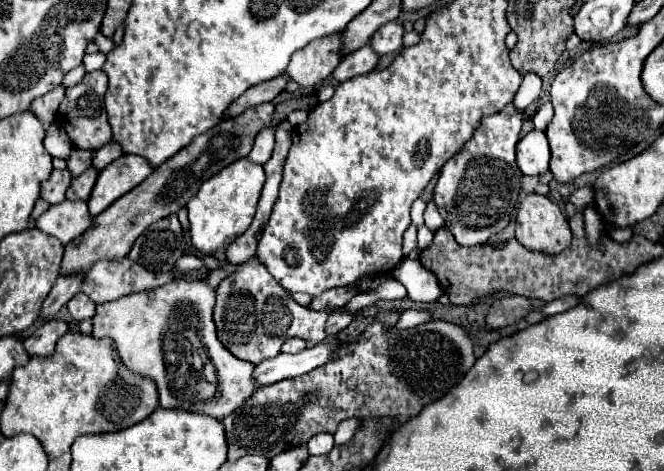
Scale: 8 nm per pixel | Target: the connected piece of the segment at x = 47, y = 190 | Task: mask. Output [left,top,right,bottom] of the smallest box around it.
[42,169,72,205]

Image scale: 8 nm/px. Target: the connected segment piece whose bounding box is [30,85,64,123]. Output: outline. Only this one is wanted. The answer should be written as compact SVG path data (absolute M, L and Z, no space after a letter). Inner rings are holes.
M58 85L56 89L52 89L50 93L38 97L32 101L30 105L30 111L42 121L42 123L54 123L56 119L56 111L60 107L60 101L64 97L64 87Z

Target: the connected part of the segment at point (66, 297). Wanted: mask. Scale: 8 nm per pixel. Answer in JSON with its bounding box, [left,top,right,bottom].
[40,275,84,321]

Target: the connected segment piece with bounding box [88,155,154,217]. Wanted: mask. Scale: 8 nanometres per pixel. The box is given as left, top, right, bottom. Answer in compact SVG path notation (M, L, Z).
M122 155L110 165L106 165L100 171L96 187L88 199L90 213L94 217L100 215L106 207L110 207L110 203L140 185L152 171L152 163L138 155Z

